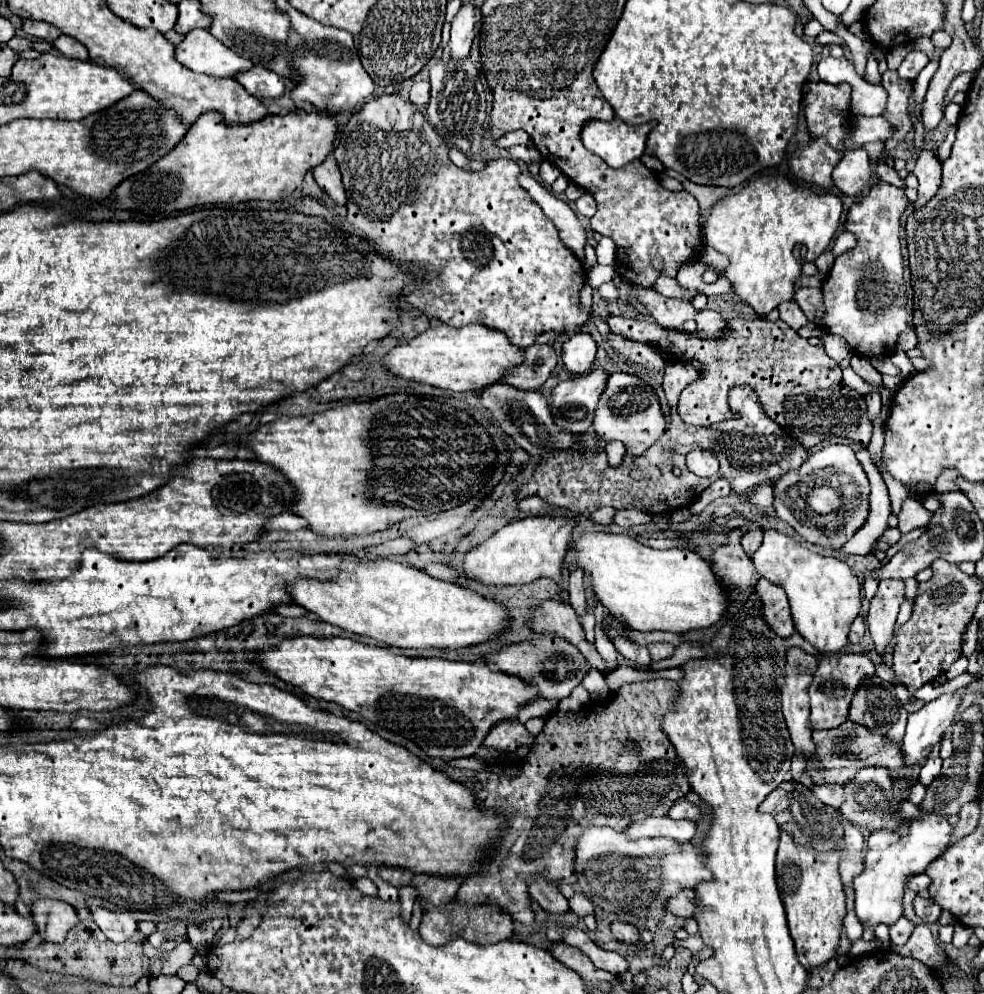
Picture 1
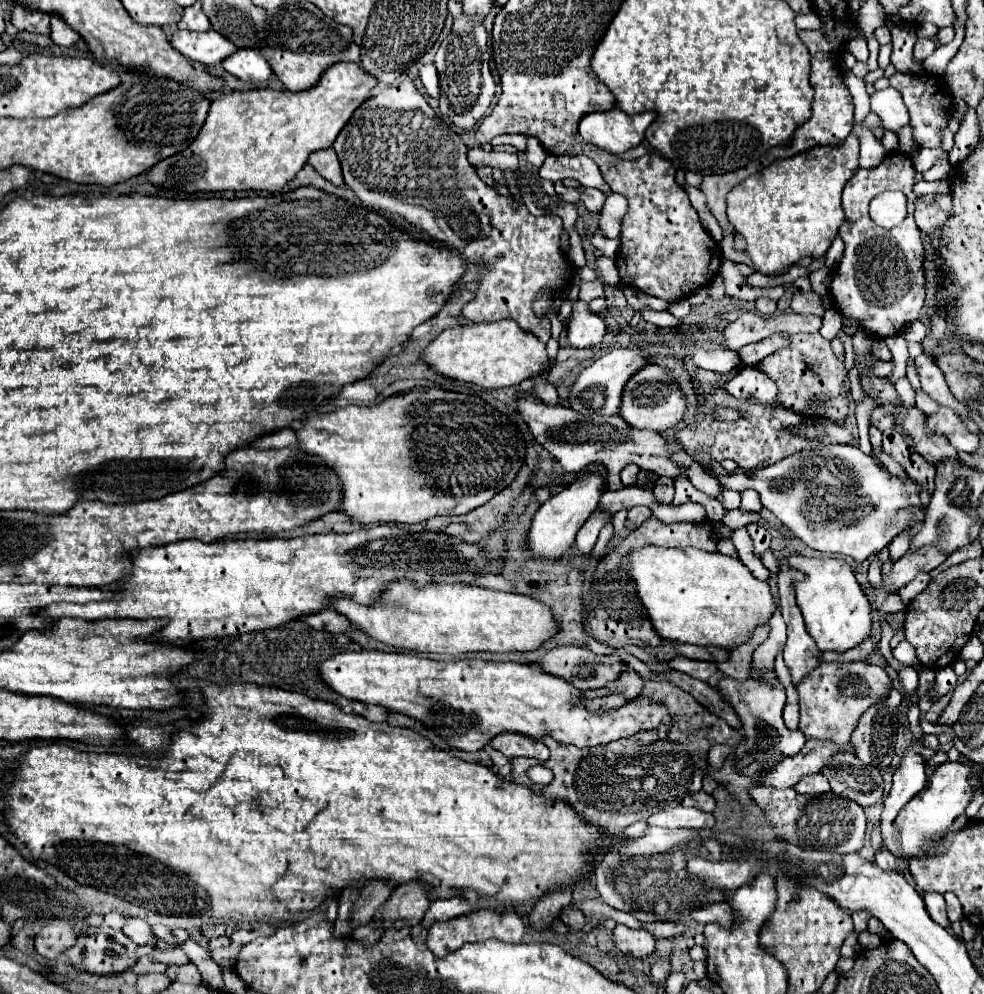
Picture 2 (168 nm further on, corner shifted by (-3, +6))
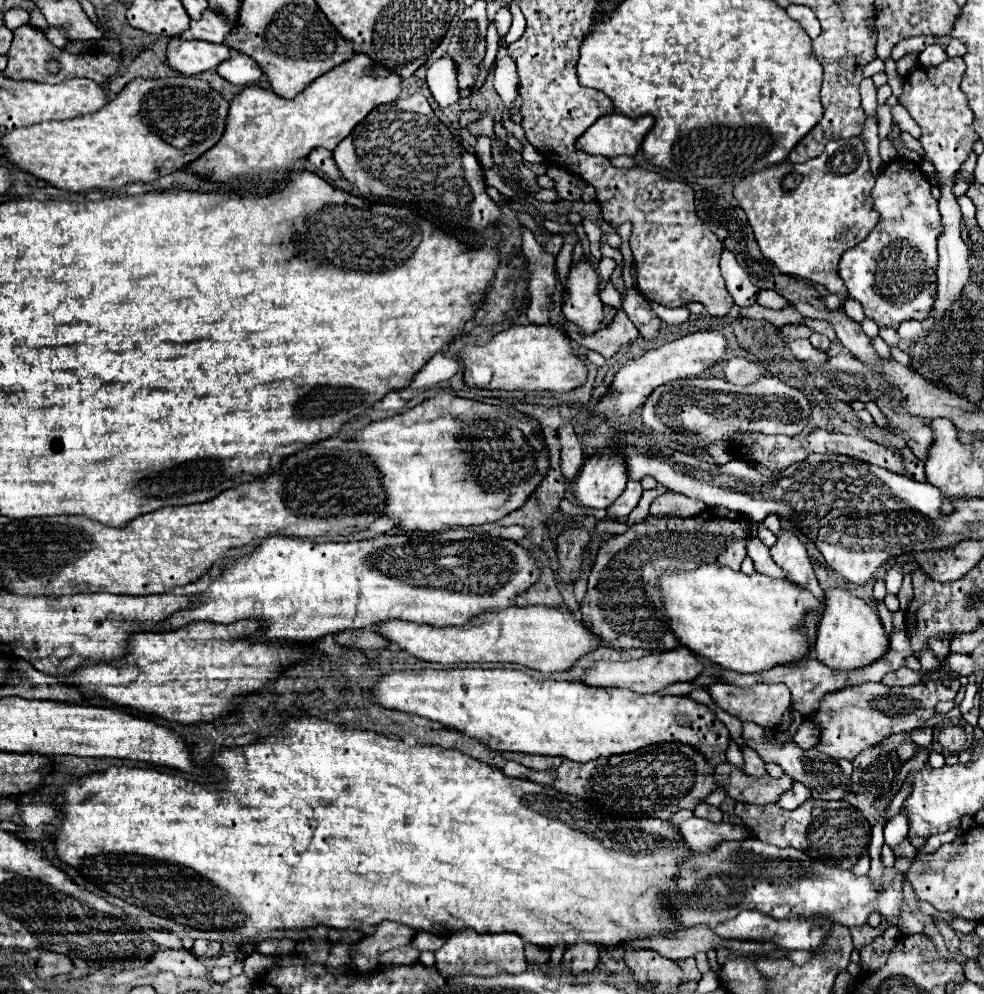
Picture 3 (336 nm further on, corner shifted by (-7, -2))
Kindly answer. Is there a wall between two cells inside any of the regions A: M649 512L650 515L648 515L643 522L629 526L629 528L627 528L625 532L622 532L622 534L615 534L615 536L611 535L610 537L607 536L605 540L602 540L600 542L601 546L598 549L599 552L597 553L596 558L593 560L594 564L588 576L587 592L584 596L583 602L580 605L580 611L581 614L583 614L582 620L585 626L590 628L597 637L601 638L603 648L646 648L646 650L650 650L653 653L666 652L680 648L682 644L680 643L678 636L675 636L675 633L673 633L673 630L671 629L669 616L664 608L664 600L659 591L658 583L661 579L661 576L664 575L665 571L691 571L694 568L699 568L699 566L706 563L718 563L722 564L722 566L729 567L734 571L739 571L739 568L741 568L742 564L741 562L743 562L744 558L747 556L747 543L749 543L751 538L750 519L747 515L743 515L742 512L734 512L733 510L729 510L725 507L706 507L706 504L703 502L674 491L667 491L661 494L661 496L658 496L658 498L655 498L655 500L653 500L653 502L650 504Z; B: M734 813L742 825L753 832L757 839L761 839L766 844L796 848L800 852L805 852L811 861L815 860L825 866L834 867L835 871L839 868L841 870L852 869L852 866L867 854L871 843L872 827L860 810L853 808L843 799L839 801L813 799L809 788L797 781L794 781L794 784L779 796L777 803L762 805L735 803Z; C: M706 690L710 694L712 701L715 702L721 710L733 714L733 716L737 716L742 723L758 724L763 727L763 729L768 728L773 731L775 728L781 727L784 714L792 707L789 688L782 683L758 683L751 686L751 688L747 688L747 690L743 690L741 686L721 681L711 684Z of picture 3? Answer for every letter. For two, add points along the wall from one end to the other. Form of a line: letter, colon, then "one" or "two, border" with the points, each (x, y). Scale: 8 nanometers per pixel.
A: two, border (706, 507), (695, 514), (687, 516), (650, 515)
B: two, border (811, 797), (792, 810), (784, 809), (775, 803)
C: one

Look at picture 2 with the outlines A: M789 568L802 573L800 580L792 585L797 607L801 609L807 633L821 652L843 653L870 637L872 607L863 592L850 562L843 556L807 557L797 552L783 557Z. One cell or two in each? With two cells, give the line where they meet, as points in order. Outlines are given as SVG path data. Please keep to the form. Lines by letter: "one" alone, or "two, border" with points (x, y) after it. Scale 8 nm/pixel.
A: one

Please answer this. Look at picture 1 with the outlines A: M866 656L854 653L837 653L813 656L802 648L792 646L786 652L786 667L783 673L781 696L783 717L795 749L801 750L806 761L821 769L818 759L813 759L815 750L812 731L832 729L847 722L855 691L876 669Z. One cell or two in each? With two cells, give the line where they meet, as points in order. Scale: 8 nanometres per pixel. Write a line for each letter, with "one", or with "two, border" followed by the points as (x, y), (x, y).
A: two, border (819, 657), (811, 682), (807, 688), (808, 725), (813, 730)

